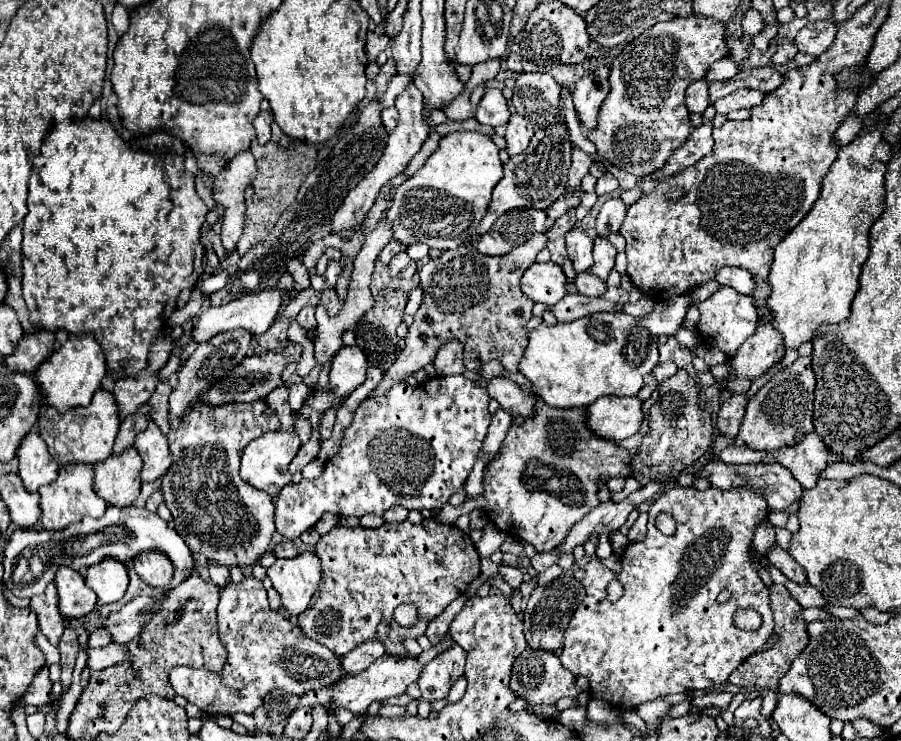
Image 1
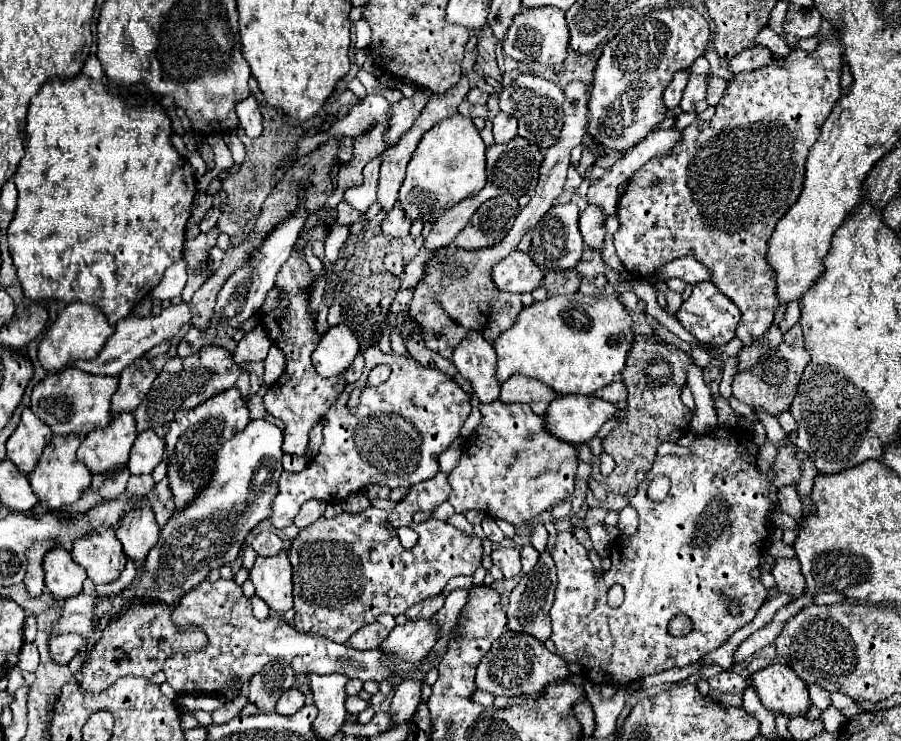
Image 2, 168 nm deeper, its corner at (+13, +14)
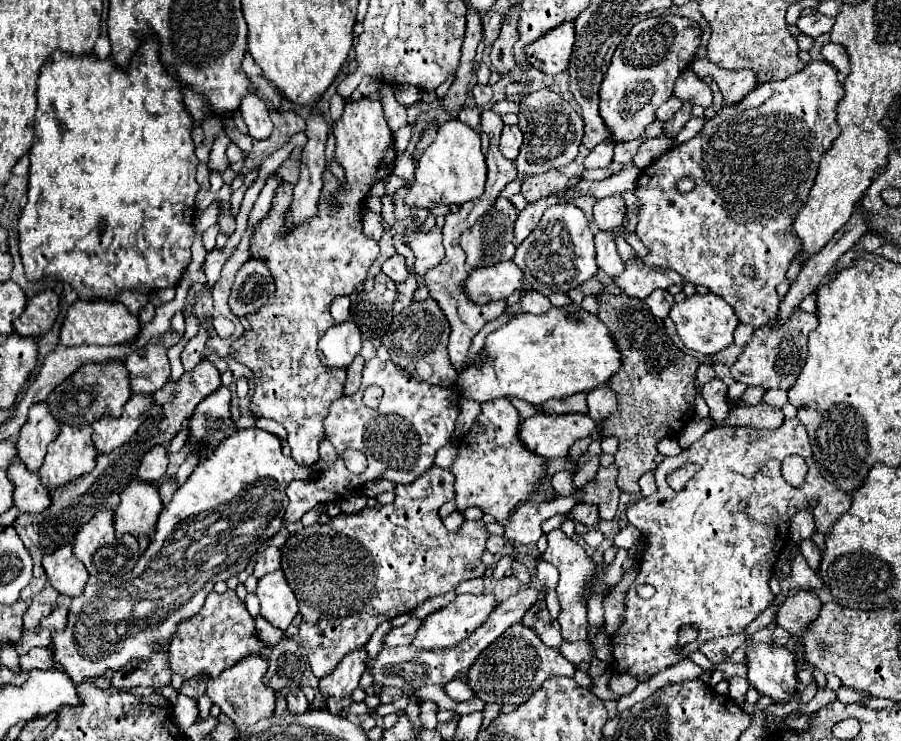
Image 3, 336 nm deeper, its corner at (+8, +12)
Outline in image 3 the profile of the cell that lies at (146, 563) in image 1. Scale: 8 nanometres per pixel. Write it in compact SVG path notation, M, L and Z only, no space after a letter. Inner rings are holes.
M132 480L124 492L120 492L120 506L114 512L116 532L132 532L134 536L152 534L162 500L158 496L158 486L142 480Z

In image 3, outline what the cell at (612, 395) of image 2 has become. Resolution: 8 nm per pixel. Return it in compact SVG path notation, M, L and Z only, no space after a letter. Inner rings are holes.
M600 386L588 392L588 408L590 408L588 414L596 422L596 430L598 430L598 424L616 410L616 404L618 404L616 394L608 386Z

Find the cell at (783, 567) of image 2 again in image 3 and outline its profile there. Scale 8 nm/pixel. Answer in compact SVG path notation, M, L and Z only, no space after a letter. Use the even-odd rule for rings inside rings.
M798 592L794 596L788 596L784 606L780 608L780 612L776 614L778 626L786 628L790 634L794 634L798 638L796 644L796 660L804 662L804 646L802 646L802 634L804 630L818 618L820 612L820 598L810 594L810 592Z

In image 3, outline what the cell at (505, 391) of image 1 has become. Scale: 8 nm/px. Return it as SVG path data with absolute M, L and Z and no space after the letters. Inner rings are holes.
M576 394L570 398L560 400L549 400L544 403L546 414L586 414L588 406L586 406L586 394Z

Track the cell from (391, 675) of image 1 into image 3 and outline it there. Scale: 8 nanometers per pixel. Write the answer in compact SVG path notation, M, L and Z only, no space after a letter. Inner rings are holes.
M462 594L456 596L446 608L434 612L432 616L428 616L424 620L424 628L420 628L420 632L414 638L414 646L418 648L446 648L446 646L456 646L458 642L462 642L464 638L468 638L476 628L480 628L486 618L490 616L490 612L494 612L498 606L496 596L494 594Z

